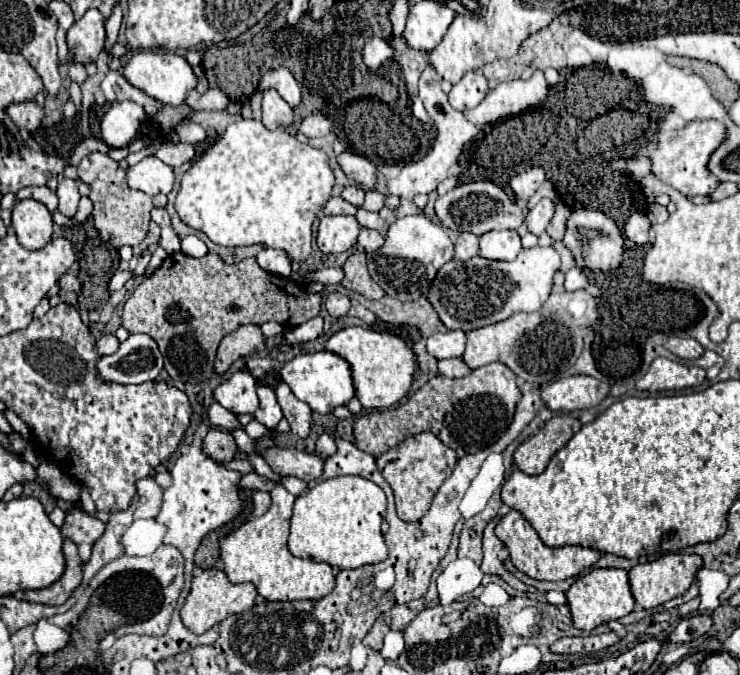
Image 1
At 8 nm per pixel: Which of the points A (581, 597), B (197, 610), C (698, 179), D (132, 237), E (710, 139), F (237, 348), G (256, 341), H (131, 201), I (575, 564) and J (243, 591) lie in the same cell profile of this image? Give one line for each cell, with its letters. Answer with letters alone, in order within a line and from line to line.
A
B J
C E
D H
F G
I

